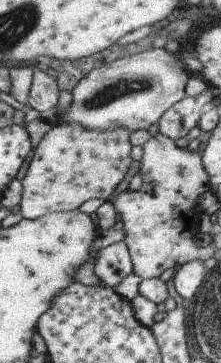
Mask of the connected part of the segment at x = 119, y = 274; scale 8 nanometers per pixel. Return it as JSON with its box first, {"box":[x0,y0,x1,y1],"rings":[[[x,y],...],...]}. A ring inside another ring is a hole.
{"box":[93,240,134,288],"rings":[[[124,240],[99,249],[99,257],[93,262],[93,272],[100,285],[114,288],[124,277],[134,272],[129,247]]]}

